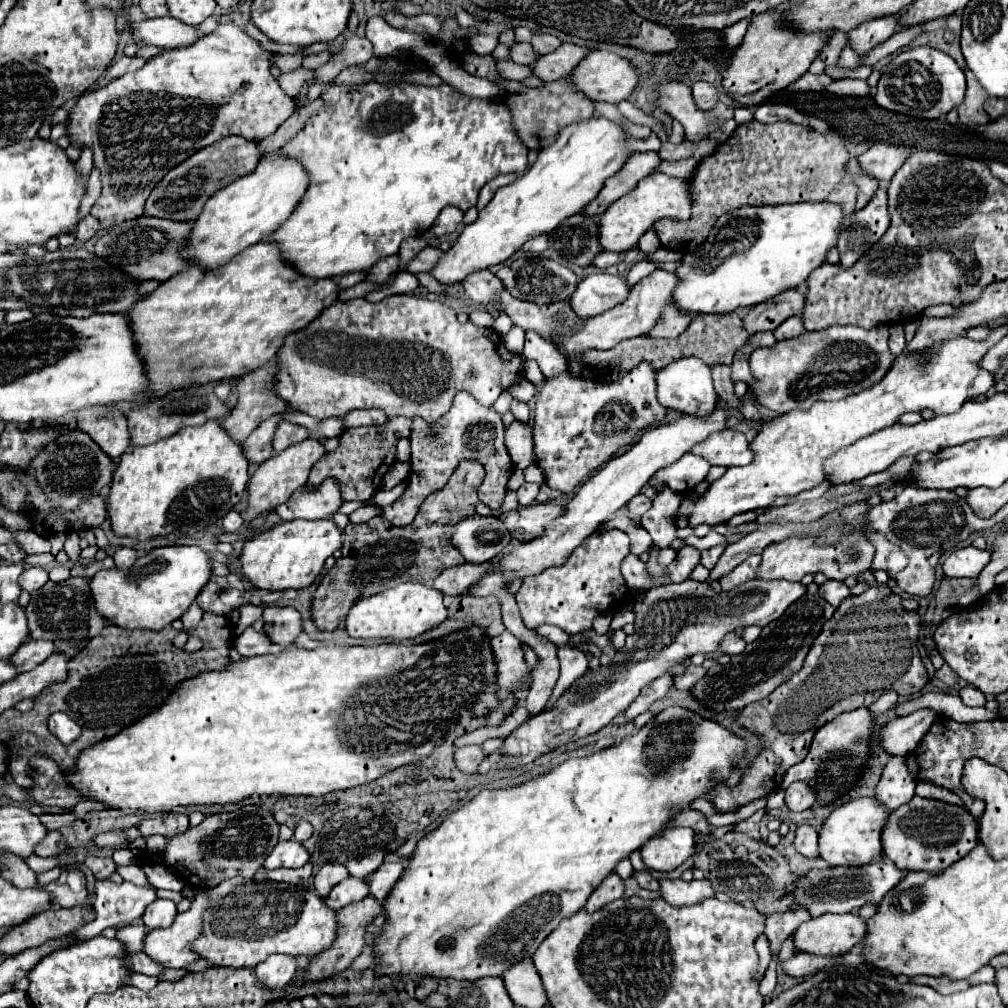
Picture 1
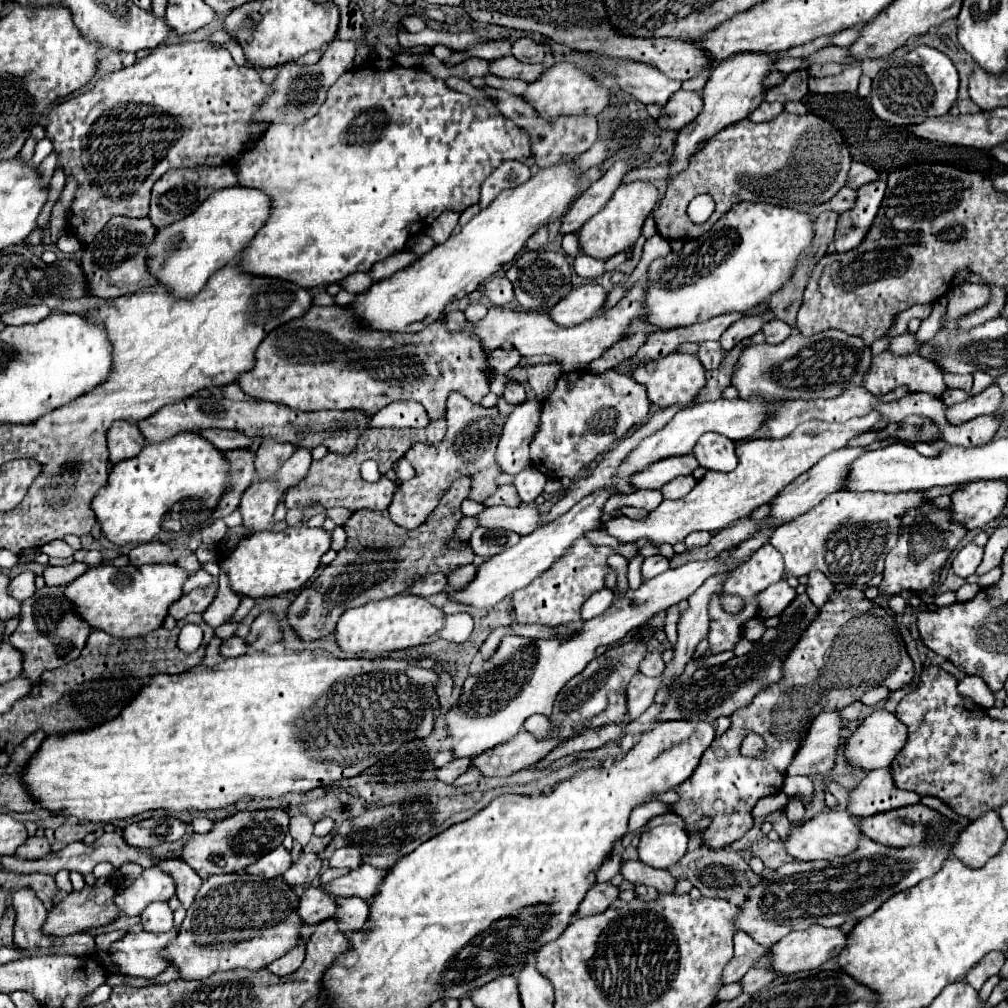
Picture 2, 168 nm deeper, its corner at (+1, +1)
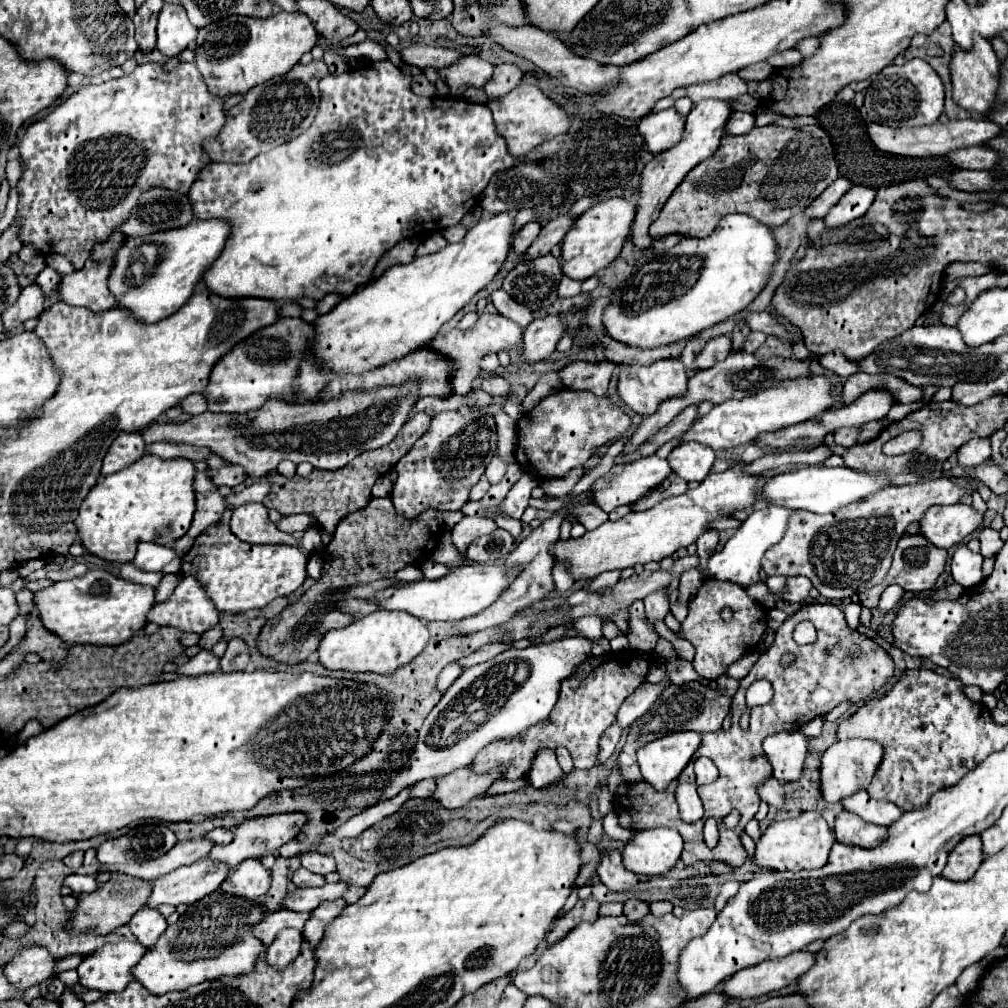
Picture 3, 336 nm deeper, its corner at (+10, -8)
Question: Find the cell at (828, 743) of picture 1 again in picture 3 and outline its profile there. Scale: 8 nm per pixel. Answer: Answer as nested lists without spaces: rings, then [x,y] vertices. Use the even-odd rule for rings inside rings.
[[[801,730],[773,734],[765,738],[763,752],[769,758],[773,766],[773,776],[777,780],[799,780],[809,754],[809,738]]]

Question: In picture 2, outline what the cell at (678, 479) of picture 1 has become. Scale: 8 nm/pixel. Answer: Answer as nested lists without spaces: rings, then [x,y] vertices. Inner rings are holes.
[[[676,455],[670,459],[660,459],[652,463],[652,467],[646,467],[644,471],[632,473],[628,479],[628,485],[632,491],[636,489],[660,489],[664,483],[672,481],[678,475],[690,475],[698,467],[696,459],[692,455]]]

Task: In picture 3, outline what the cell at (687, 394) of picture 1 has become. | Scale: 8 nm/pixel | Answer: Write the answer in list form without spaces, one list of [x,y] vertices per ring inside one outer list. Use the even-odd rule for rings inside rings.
[[[659,360],[651,366],[623,366],[619,372],[619,396],[637,414],[649,416],[663,400],[683,396],[687,392],[687,370],[681,360]]]

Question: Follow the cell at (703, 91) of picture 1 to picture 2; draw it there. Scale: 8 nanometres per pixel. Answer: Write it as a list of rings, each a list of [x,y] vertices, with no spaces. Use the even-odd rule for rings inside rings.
[[[676,91],[672,99],[662,107],[662,115],[656,119],[658,127],[664,131],[680,131],[684,125],[692,123],[702,111],[702,97],[690,91]]]

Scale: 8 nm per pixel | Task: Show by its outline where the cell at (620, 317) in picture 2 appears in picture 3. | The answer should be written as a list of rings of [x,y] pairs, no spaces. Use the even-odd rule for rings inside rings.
[[[483,312],[479,316],[479,320],[475,322],[475,326],[469,330],[449,330],[447,334],[437,334],[433,340],[431,340],[431,348],[441,352],[443,356],[449,356],[449,358],[455,358],[459,362],[459,370],[455,372],[453,376],[453,390],[455,394],[467,394],[473,386],[475,386],[475,380],[479,378],[479,362],[483,360],[485,354],[489,352],[501,352],[501,350],[511,350],[511,348],[517,348],[521,350],[521,344],[523,344],[523,332],[525,328],[515,324],[513,320],[501,316],[501,314],[489,314],[489,312]]]

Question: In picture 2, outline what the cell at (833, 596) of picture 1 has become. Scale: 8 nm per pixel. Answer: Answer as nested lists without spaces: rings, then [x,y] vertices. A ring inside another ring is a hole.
[[[810,571],[808,573],[808,583],[806,583],[806,593],[816,607],[822,607],[826,603],[828,595],[834,593],[834,585],[820,571]]]

